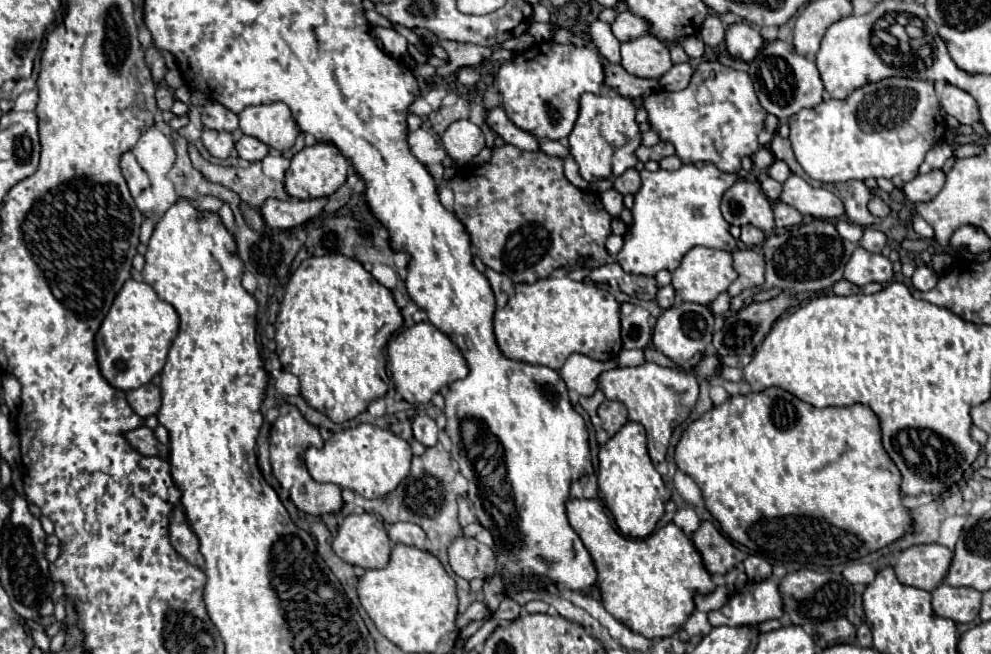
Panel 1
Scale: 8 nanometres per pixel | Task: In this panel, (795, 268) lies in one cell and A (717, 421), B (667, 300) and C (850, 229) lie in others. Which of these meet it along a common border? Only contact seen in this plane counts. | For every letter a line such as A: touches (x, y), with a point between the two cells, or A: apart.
A: apart
B: apart
C: touches (846, 238)

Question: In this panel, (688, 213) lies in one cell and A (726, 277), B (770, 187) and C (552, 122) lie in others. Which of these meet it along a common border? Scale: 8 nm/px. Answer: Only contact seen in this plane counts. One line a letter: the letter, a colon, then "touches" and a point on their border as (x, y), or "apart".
A: touches (702, 246)
B: apart
C: apart

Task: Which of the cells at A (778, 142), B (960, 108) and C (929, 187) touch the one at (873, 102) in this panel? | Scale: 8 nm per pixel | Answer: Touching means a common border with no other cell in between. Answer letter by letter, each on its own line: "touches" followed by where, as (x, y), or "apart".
A: touches (796, 157)
B: touches (937, 95)
C: touches (910, 179)

